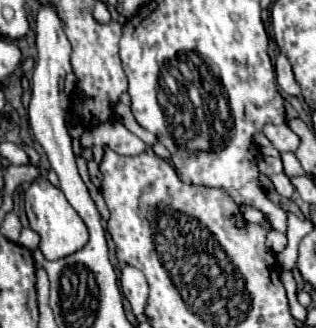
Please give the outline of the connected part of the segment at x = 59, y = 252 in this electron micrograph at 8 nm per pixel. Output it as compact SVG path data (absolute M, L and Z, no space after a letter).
M39 177L31 183L31 187L25 191L25 213L29 219L29 227L41 237L39 249L43 251L45 259L55 261L55 259L63 259L79 249L83 249L83 245L87 243L87 227L83 223L83 219L75 213L75 209L69 205L69 201L65 199L61 189L55 189L45 177Z

